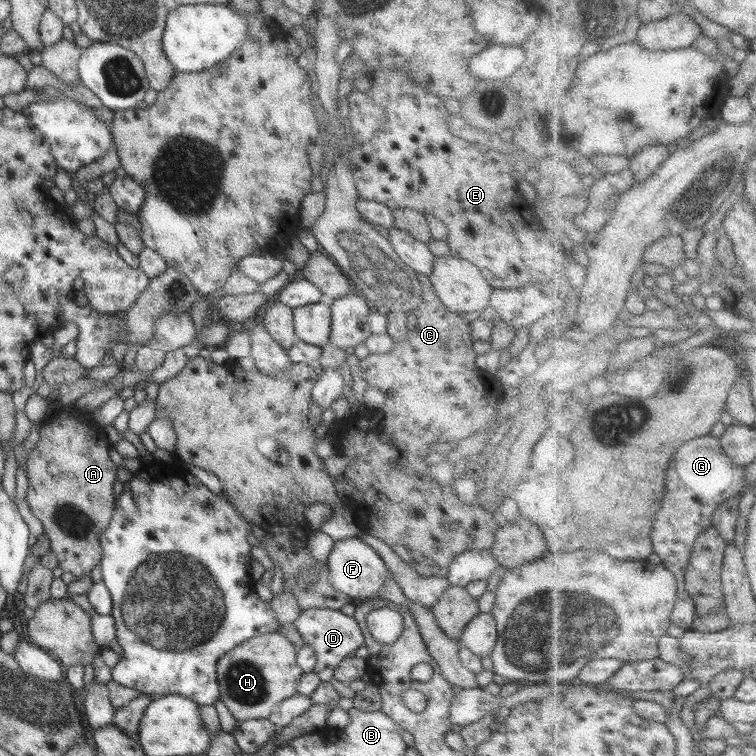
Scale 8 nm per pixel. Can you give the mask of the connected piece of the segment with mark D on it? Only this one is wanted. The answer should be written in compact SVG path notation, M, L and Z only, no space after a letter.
M325 607L304 610L293 626L302 635L305 644L314 649L316 653L314 671L324 682L332 680L334 678L334 669L338 664L365 644L365 636L362 634L362 629L360 629L358 622L354 618L342 614L340 610Z

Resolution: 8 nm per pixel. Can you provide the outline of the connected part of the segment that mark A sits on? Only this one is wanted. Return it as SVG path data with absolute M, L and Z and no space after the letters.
M55 402L55 411L39 428L41 436L36 447L27 455L26 473L28 476L28 494L26 501L30 505L32 514L42 523L43 534L50 541L50 549L58 558L58 566L63 572L70 572L78 580L90 576L95 566L101 562L102 548L100 534L102 534L112 520L114 512L113 486L117 479L117 466L108 455L111 445L99 424L88 420L85 412L72 407L61 406Z

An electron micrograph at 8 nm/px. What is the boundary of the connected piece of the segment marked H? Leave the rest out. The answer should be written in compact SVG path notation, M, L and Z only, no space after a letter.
M260 634L229 650L217 662L217 679L222 700L236 720L267 719L275 706L297 694L296 683L304 674L297 663L298 648L284 635Z

